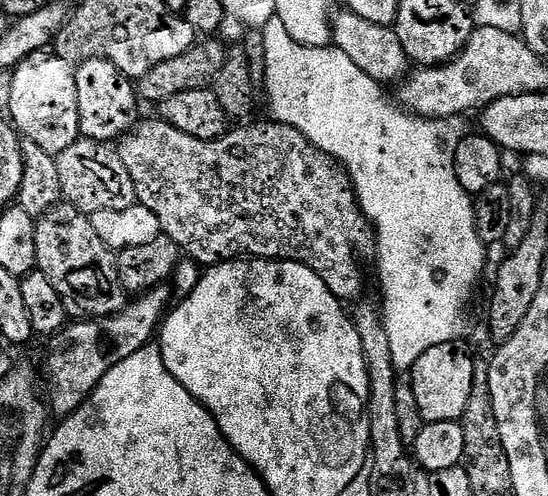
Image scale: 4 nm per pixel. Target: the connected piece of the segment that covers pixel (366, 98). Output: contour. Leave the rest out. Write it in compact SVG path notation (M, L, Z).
M276 17L271 18L262 27L264 34L264 86L268 89L268 102L272 105L271 117L277 122L287 122L298 132L302 132L313 142L323 154L329 154L336 159L345 170L348 171L349 178L352 179L352 186L356 190L356 201L360 203L360 208L365 219L372 221L372 226L376 229L376 250L380 253L380 286L384 289L384 302L382 301L382 313L386 324L386 336L390 336L390 352L394 355L394 364L397 371L411 371L412 366L422 356L422 352L434 348L434 344L446 344L457 341L464 330L464 304L472 294L472 289L476 286L476 281L480 278L480 273L484 270L484 250L486 243L478 236L476 227L476 207L473 195L465 190L461 194L440 194L440 170L432 170L432 154L412 154L412 113L401 108L395 101L392 102L384 95L385 87L379 82L375 82L346 52L342 52L334 44L326 46L303 46L298 44L282 28L282 20Z

